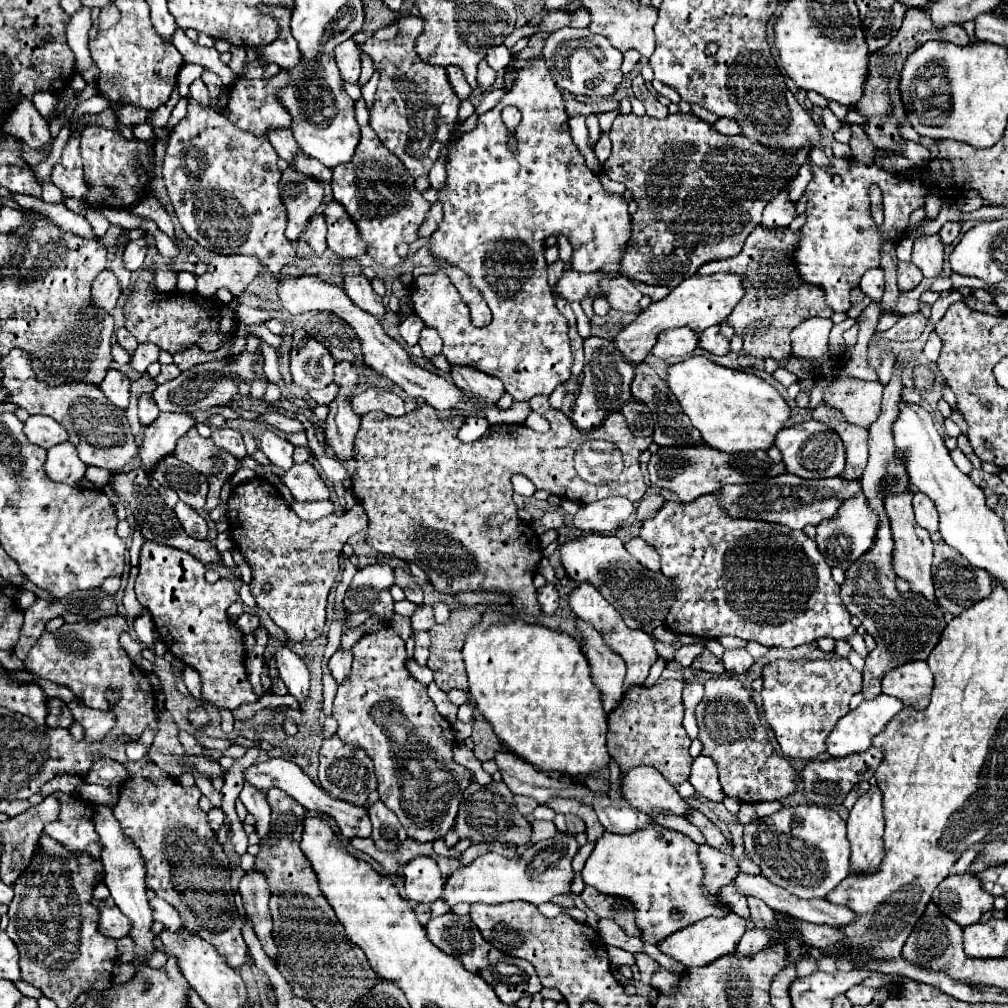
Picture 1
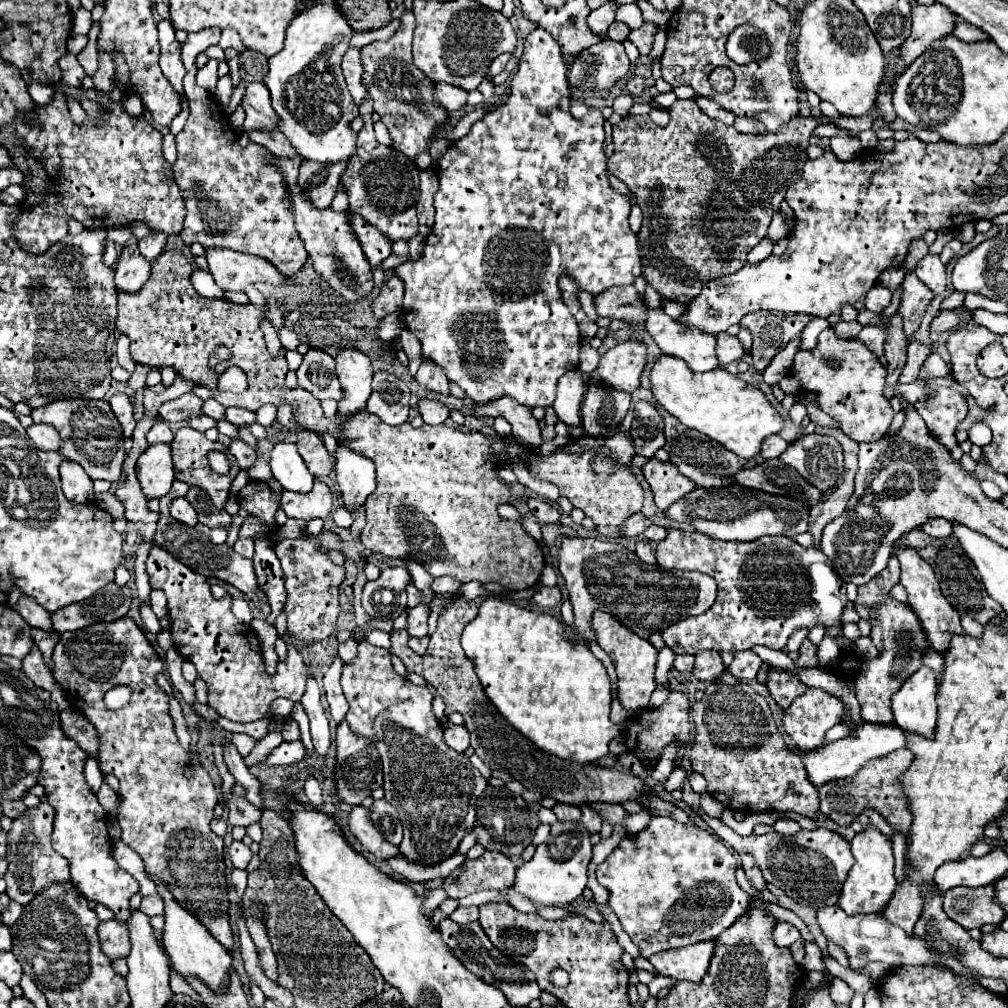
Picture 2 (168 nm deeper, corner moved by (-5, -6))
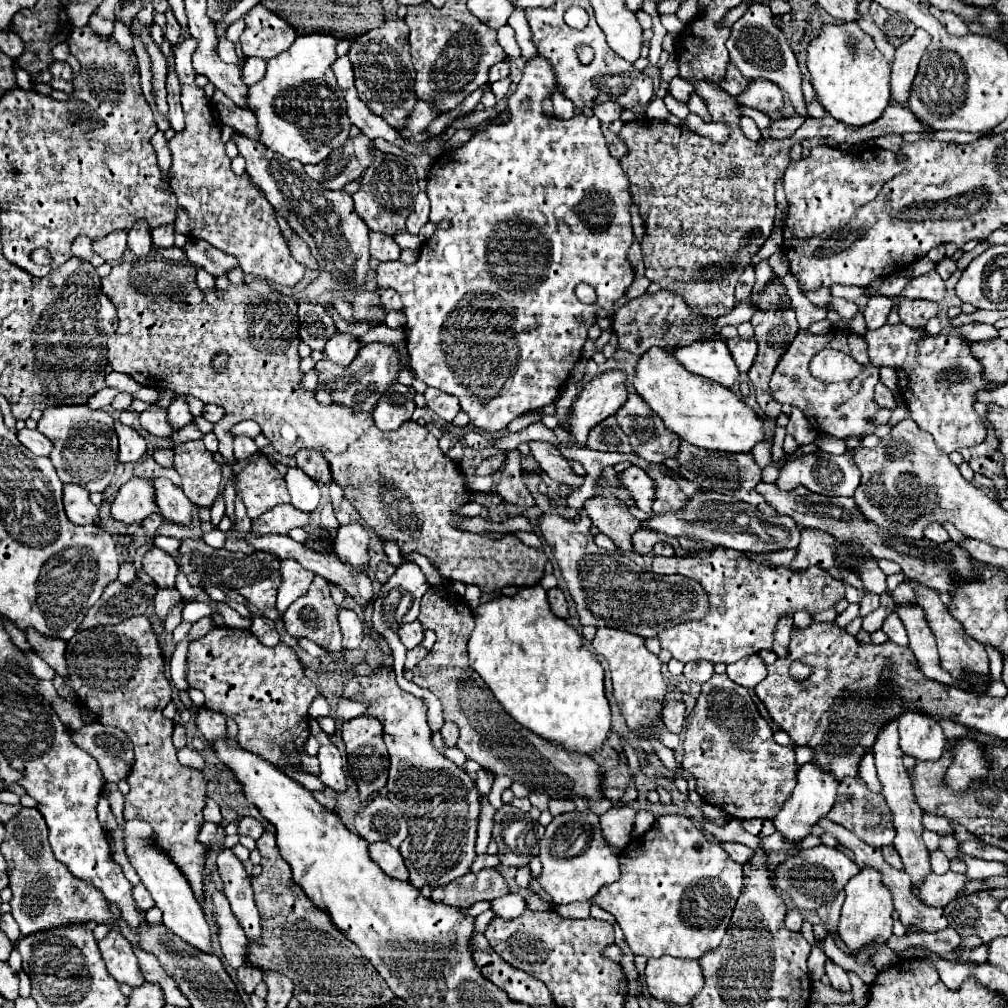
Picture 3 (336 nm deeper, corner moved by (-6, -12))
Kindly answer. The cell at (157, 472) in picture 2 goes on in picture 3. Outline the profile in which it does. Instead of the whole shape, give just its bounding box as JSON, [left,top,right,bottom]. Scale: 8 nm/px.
[110,477,156,525]

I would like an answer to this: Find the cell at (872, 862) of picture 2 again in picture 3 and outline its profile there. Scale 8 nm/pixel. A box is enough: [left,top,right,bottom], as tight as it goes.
[838,867,892,951]

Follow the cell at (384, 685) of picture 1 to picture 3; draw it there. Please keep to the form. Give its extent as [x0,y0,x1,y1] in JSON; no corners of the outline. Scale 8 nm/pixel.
[346,667,480,889]

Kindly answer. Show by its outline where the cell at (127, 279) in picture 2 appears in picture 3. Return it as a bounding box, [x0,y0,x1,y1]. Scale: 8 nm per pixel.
[128,221,152,259]

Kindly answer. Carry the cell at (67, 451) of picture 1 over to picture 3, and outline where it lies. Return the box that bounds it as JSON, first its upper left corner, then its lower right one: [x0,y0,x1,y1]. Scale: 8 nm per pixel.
[64,483,98,525]

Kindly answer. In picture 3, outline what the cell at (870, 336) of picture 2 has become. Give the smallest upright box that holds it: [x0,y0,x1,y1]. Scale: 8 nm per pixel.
[864,323,986,453]

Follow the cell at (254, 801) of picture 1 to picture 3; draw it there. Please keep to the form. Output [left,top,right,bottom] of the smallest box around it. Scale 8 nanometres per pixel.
[196,705,226,743]

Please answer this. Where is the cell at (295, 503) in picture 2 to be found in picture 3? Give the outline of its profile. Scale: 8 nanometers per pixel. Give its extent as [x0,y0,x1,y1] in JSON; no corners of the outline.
[250,505,310,537]

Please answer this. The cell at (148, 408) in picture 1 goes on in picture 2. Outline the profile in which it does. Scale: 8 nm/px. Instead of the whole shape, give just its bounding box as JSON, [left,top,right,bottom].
[147,421,173,443]

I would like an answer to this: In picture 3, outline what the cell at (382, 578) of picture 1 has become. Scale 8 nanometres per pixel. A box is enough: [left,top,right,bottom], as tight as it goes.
[372,563,430,685]

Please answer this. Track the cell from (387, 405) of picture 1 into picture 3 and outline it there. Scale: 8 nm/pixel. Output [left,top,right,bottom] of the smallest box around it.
[372,383,414,431]

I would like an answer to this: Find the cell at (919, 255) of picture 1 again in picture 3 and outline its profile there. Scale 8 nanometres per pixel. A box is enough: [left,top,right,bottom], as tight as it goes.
[902,271,946,301]

